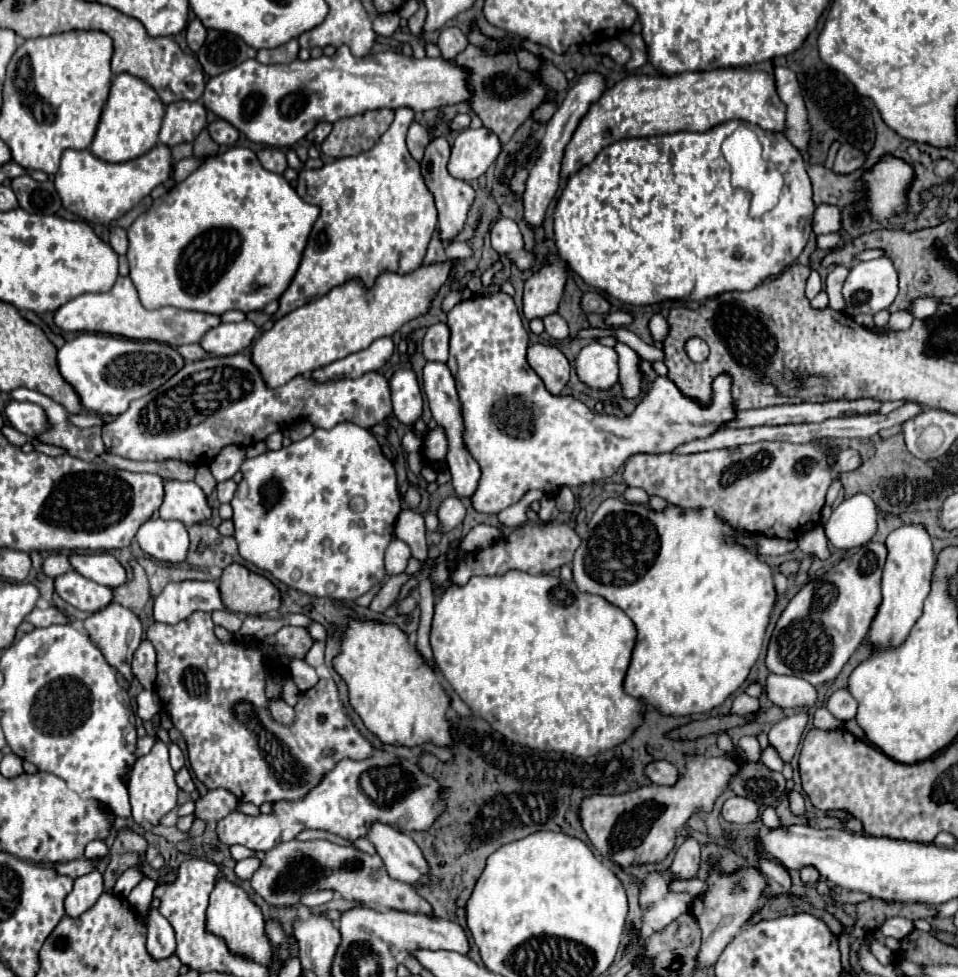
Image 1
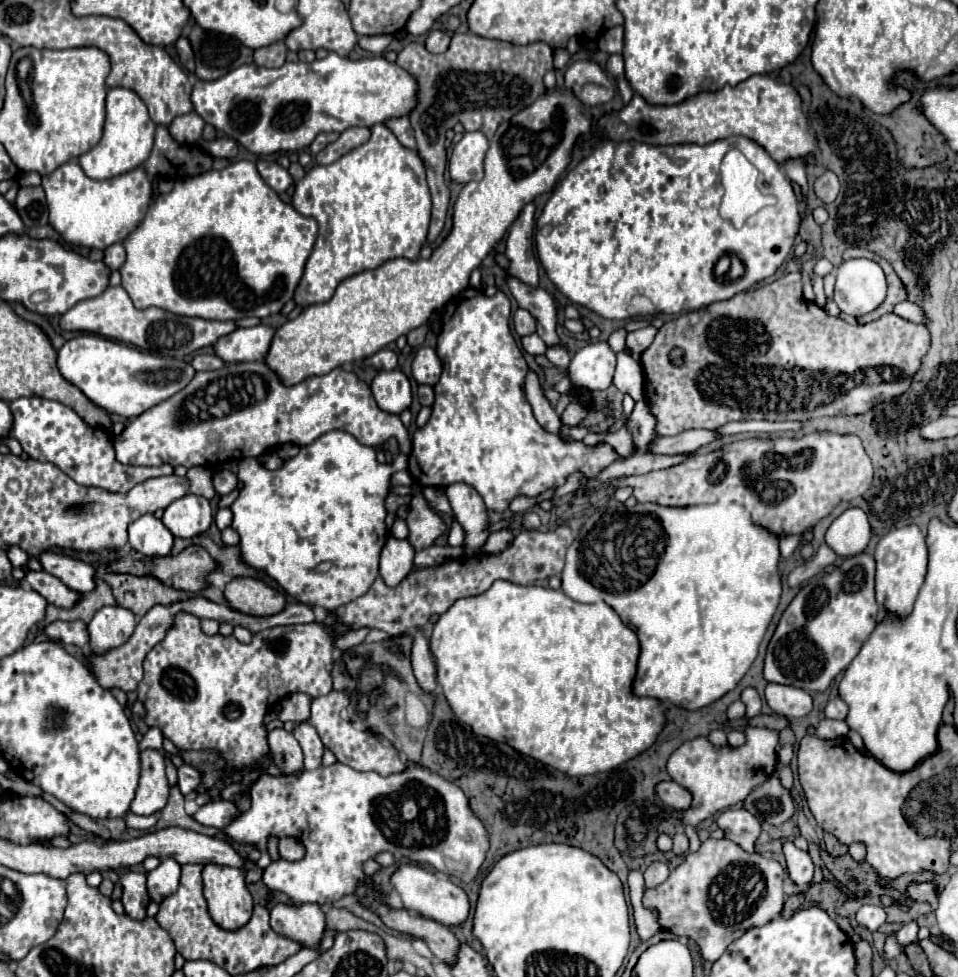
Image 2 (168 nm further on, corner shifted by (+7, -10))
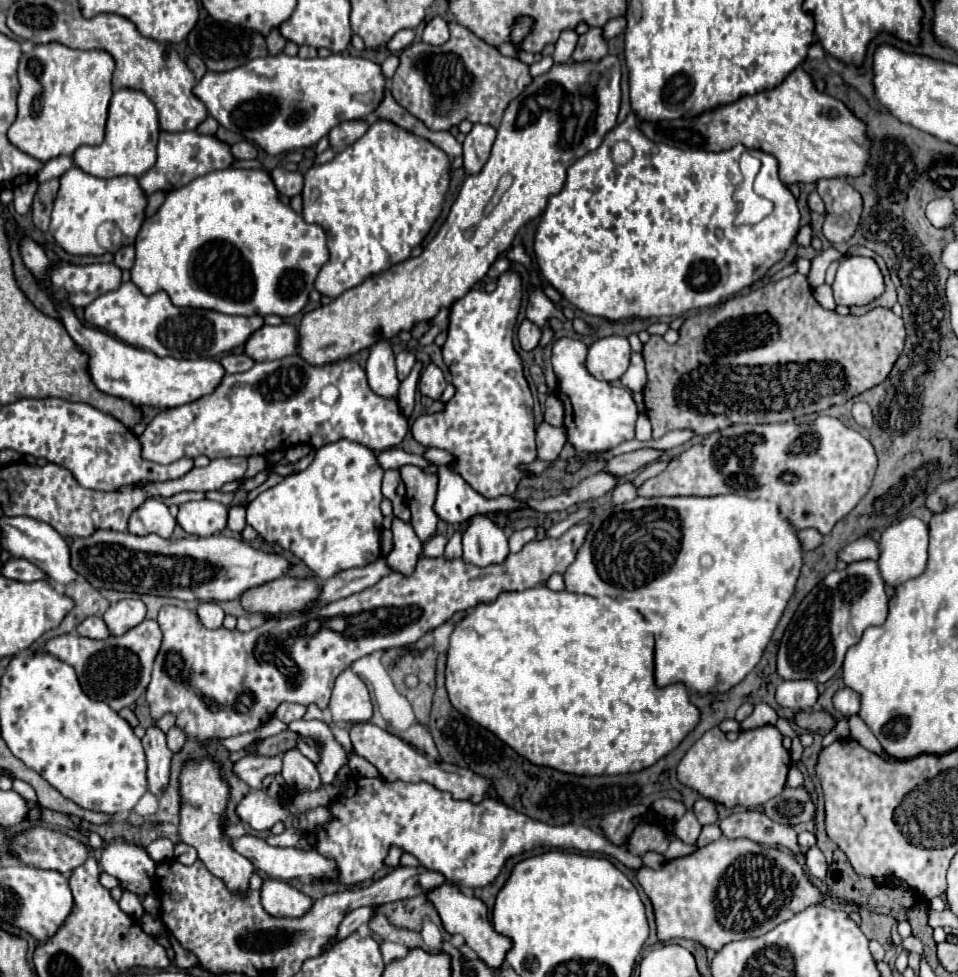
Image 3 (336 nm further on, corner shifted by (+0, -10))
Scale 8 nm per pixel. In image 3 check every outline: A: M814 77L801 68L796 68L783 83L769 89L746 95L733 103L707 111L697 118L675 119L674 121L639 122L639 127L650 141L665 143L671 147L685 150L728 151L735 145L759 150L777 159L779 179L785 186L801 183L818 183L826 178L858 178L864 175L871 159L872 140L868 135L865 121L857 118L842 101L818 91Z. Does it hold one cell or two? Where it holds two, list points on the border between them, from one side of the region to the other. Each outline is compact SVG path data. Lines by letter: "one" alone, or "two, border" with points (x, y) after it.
A: one

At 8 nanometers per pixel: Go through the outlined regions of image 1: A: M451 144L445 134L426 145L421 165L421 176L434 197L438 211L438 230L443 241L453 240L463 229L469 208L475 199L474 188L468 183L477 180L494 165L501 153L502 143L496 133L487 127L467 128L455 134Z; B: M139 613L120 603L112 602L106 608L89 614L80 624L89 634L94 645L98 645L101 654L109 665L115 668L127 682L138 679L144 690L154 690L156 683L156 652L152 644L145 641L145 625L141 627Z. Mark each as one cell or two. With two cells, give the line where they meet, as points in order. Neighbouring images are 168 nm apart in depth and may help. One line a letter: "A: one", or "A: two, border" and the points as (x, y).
A: two, border (451, 144), (449, 146), (447, 169), (453, 176), (467, 182)
B: two, border (144, 642), (134, 650), (130, 660), (130, 673), (134, 678)

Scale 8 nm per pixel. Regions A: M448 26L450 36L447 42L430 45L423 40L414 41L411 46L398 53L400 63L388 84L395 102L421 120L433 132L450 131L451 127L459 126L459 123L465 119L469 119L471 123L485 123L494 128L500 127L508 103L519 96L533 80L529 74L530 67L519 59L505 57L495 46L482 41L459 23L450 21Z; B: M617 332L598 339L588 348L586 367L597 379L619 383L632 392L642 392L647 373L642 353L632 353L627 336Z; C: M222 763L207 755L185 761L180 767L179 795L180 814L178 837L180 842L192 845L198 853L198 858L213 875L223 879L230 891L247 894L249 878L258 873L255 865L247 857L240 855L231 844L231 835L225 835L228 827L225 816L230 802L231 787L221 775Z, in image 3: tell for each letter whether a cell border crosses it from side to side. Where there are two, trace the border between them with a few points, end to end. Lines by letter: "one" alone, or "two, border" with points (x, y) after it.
A: one
B: two, border (632, 353), (628, 366), (618, 381)
C: one

